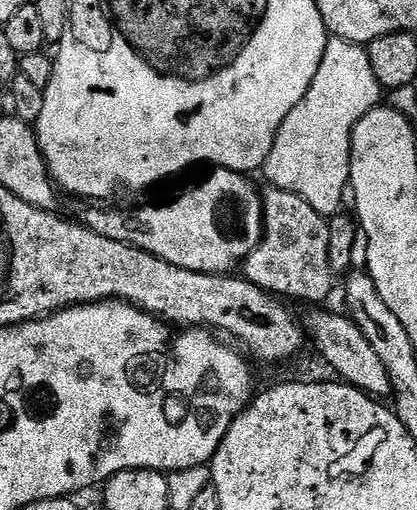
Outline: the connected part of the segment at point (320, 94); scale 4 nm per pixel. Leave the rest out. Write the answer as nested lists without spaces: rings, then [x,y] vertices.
[[[329,38],[322,61],[318,65],[318,73],[314,73],[314,81],[306,89],[302,101],[290,109],[286,121],[276,134],[274,145],[270,149],[270,157],[266,157],[262,168],[271,186],[294,193],[310,205],[320,215],[331,217],[341,214],[340,207],[346,203],[346,188],[350,183],[350,153],[352,152],[352,130],[366,113],[381,106],[382,88],[378,77],[374,77],[374,69],[370,69],[370,57],[361,44],[351,43],[345,39]]]

